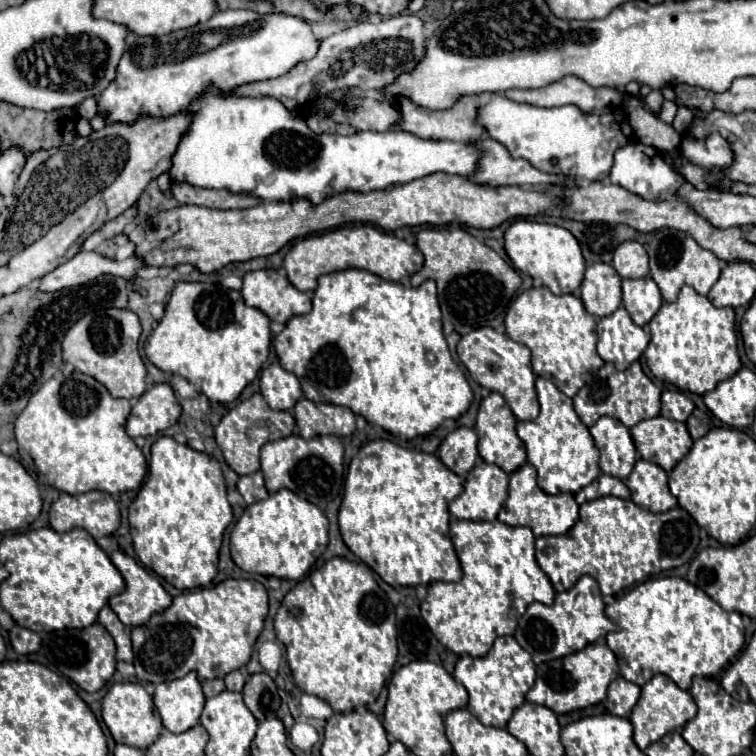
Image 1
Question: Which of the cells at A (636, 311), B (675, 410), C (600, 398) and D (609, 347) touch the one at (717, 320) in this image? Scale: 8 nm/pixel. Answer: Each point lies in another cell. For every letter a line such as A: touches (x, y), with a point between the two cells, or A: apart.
A: touches (654, 315)
B: touches (680, 390)
C: touches (650, 375)
D: touches (648, 343)

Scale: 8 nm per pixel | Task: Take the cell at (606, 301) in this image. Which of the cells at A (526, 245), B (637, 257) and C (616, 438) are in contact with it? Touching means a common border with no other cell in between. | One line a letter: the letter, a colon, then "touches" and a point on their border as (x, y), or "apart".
A: touches (582, 278)
B: touches (615, 270)
C: apart

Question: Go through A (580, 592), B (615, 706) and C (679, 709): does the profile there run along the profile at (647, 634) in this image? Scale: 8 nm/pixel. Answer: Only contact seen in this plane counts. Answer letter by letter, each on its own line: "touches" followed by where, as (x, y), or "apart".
A: touches (611, 619)
B: touches (629, 681)
C: touches (669, 677)

